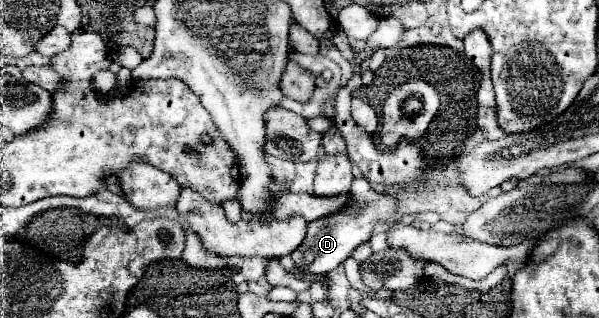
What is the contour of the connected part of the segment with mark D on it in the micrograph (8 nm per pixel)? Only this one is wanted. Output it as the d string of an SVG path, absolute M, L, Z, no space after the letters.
M354 178L350 192L352 192L354 202L350 202L350 206L346 210L342 210L342 212L338 212L334 216L310 222L304 242L298 246L298 250L294 250L290 254L298 272L304 272L304 274L328 274L338 264L342 264L352 254L352 250L356 246L370 240L372 232L376 230L376 224L384 222L390 216L390 210L396 208L394 200L376 196L372 186L364 178Z

